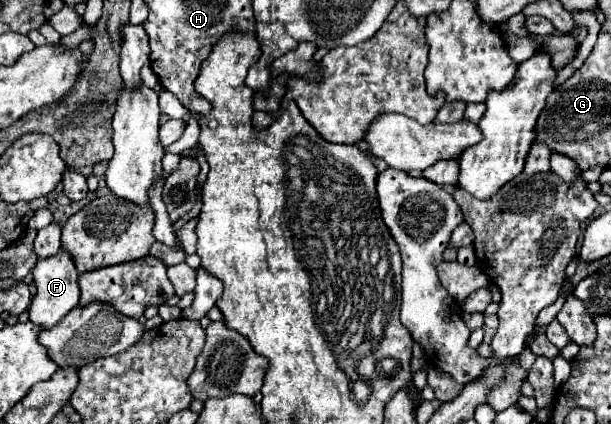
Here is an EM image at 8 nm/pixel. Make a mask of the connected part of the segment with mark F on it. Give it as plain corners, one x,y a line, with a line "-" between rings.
62,248
58,254
38,260
32,270
34,282
36,282
36,296
32,298
32,304
28,308
30,320
42,328
52,328
56,322
60,322
72,308
76,308
80,290
78,290
78,272
72,262
72,256

